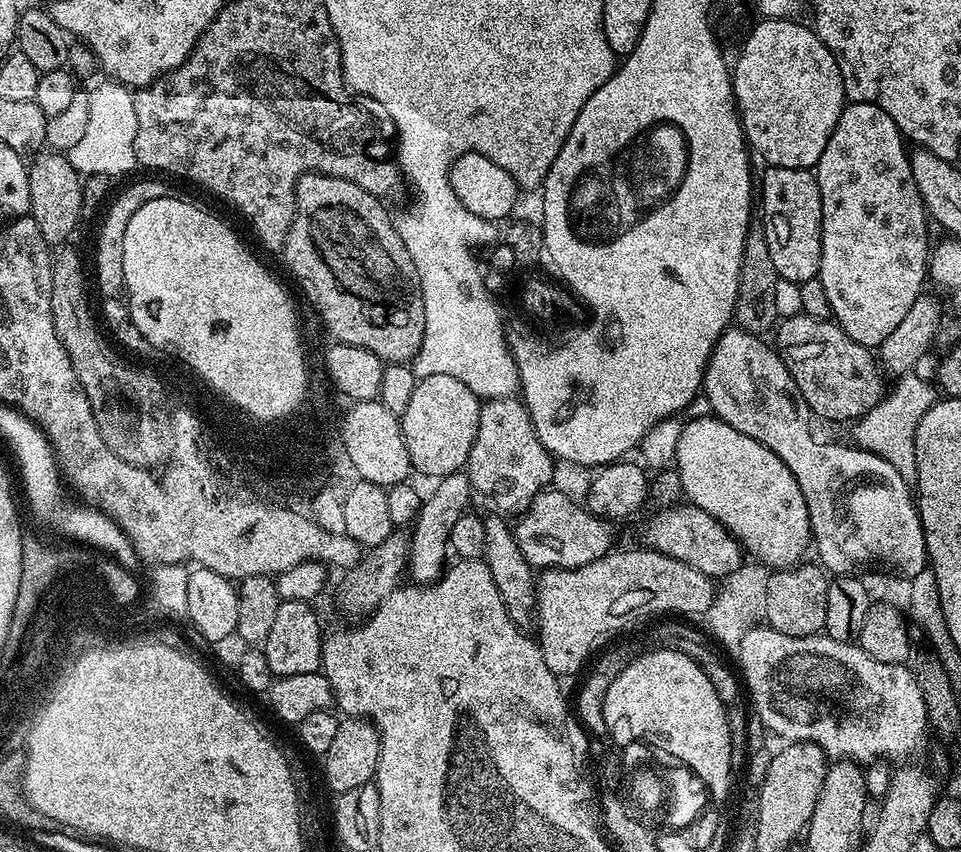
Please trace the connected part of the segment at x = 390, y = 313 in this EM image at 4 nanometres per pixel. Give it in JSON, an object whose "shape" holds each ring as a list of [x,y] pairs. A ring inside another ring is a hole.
{"shape":[[[307,172],[296,183],[296,213],[286,234],[282,257],[309,302],[316,307],[333,341],[362,346],[362,350],[370,350],[379,360],[402,364],[411,362],[422,346],[424,303],[410,250],[406,250],[384,204],[381,197],[362,190],[362,186],[346,178]]]}

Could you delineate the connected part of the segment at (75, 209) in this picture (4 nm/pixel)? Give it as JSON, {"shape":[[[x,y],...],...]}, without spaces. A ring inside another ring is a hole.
{"shape":[[[57,152],[39,153],[28,167],[30,182],[30,218],[39,228],[43,240],[50,246],[63,245],[82,218],[82,180],[77,167]]]}

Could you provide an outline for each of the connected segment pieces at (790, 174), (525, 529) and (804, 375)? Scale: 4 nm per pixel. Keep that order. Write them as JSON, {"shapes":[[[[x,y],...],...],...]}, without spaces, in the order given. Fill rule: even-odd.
{"shapes":[[[[768,166],[763,170],[765,171],[764,181],[761,184],[759,181],[758,184],[758,200],[759,203],[760,200],[764,203],[764,221],[762,221],[762,227],[764,229],[764,237],[766,238],[766,246],[770,246],[770,259],[774,262],[774,270],[781,281],[789,280],[792,286],[799,286],[808,279],[819,277],[820,274],[820,262],[824,251],[824,237],[820,235],[820,231],[822,230],[822,198],[820,197],[820,187],[815,175],[807,168],[774,168]]],[[[541,490],[515,521],[516,541],[533,569],[577,568],[602,558],[613,547],[612,532],[599,516],[593,516],[587,507],[575,504],[564,492]]],[[[796,314],[783,320],[784,317],[775,329],[774,347],[815,415],[817,412],[824,420],[855,422],[878,405],[886,393],[885,377],[877,357],[869,349],[854,342],[854,338],[846,335],[831,319],[816,320]]]]}

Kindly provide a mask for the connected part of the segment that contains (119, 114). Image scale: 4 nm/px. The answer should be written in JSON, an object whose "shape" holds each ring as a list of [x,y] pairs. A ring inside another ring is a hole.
{"shape":[[[104,82],[90,92],[92,109],[90,110],[90,126],[86,126],[86,134],[82,137],[78,149],[80,162],[78,168],[85,177],[104,174],[119,178],[127,174],[131,168],[137,167],[134,154],[134,134],[138,134],[138,118],[134,115],[134,95],[123,84]]]}

